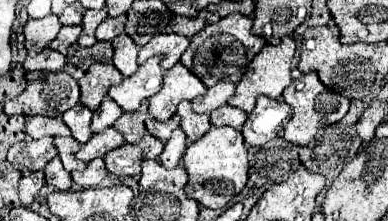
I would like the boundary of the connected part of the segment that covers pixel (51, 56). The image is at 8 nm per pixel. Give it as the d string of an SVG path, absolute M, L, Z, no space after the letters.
M44 49L36 55L28 55L24 59L24 69L26 71L60 71L66 65L66 57L60 55L58 51Z

